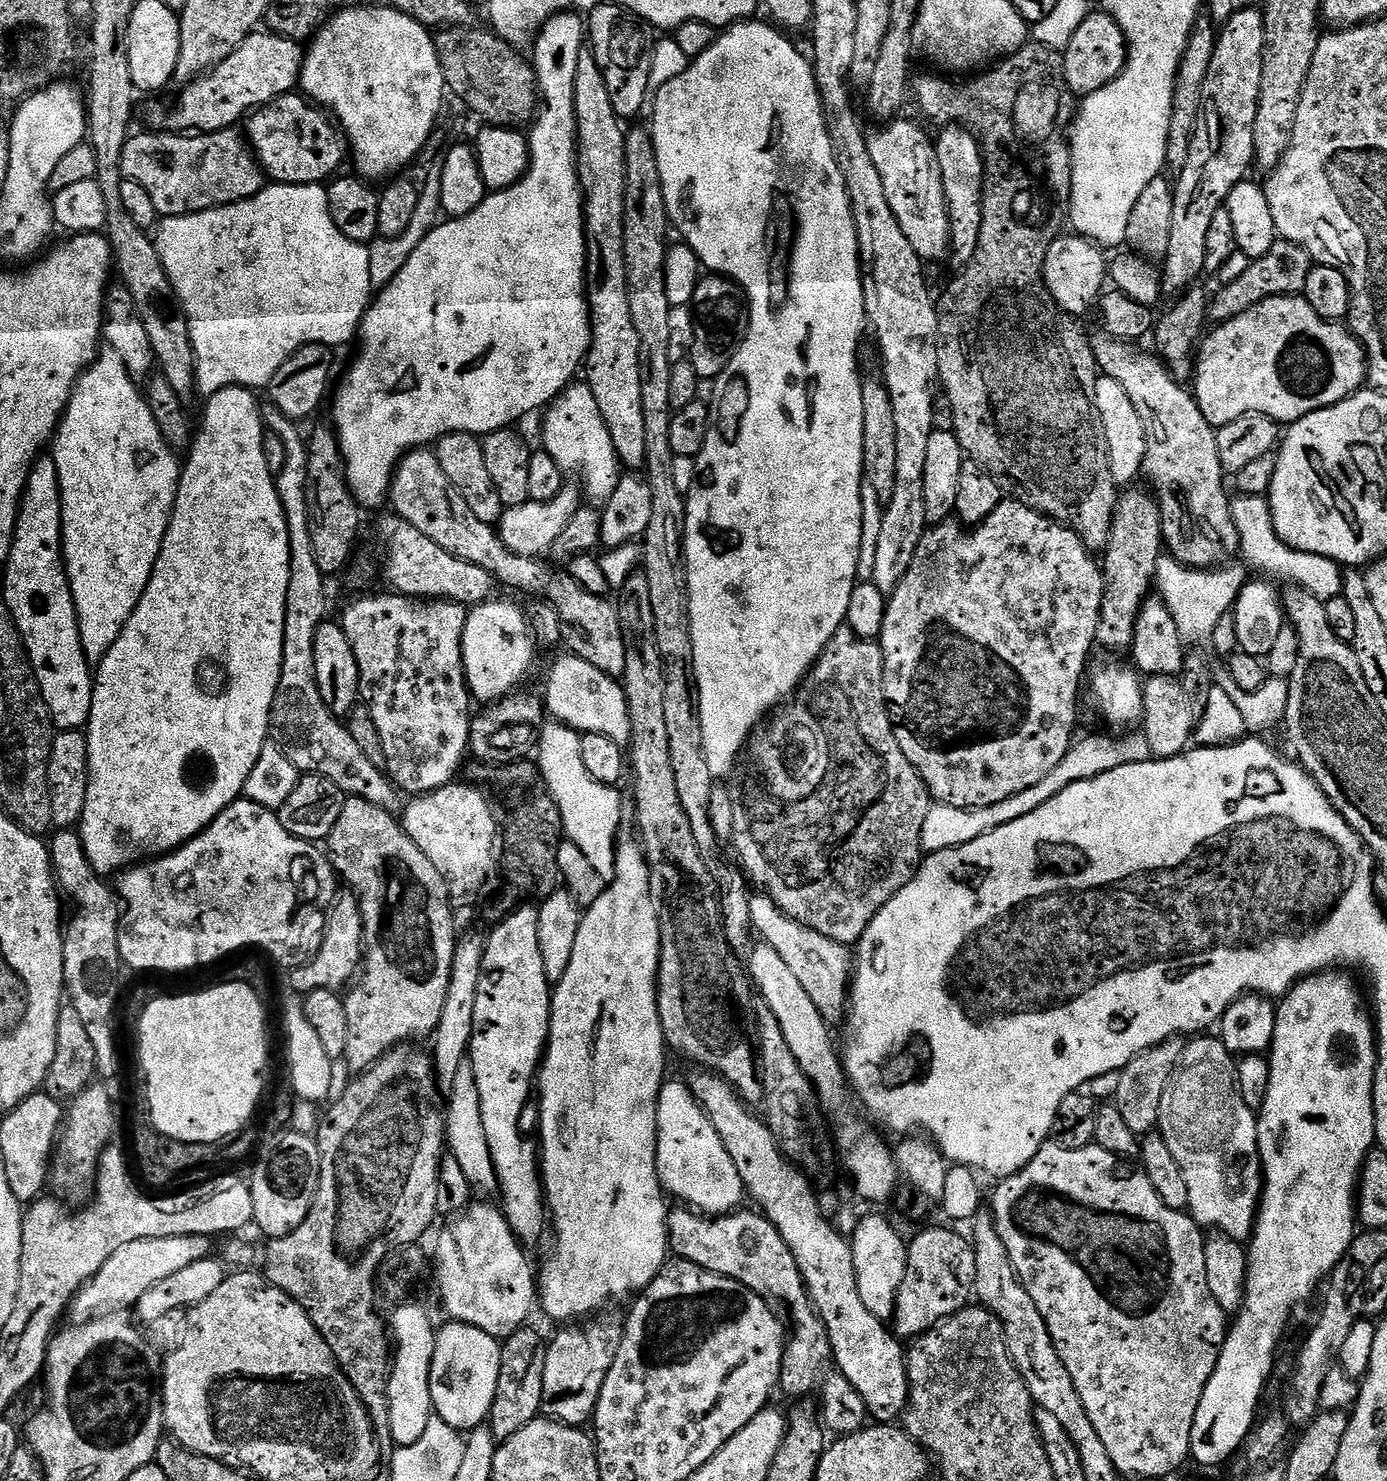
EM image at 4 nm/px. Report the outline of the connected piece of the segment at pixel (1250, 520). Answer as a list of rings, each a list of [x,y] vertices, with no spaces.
[[[1237,495],[1231,501],[1231,514],[1238,528],[1243,560],[1268,574],[1286,580],[1285,583],[1304,588],[1322,602],[1343,595],[1344,572],[1341,565],[1325,556],[1296,551],[1286,546],[1274,530],[1272,511],[1265,497]]]

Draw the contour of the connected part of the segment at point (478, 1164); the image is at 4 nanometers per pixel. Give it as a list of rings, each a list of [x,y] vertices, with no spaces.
[[[471,1057],[458,1064],[454,1086],[448,1094],[448,1108],[445,1109],[445,1141],[451,1159],[458,1162],[467,1180],[475,1189],[492,1193],[496,1187],[496,1172],[493,1170],[489,1148],[486,1146],[485,1130],[482,1127],[481,1103],[477,1082],[474,1079],[474,1066]]]

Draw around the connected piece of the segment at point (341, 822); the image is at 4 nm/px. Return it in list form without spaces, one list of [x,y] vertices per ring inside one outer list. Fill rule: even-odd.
[[[357,796],[347,797],[342,814],[338,814],[338,822],[334,822],[334,830],[327,838],[326,852],[337,877],[343,883],[345,880],[348,883],[345,885],[355,892],[364,923],[362,971],[343,997],[347,1033],[342,1059],[348,1064],[349,1073],[359,1074],[373,1068],[393,1048],[415,1041],[415,1036],[428,1038],[435,1032],[438,1018],[442,1018],[442,1006],[446,1003],[446,990],[450,990],[450,970],[458,931],[452,917],[454,908],[450,903],[448,884],[442,874],[438,874],[434,862],[414,846],[404,832],[403,823],[382,806],[374,806],[374,802],[366,802]]]

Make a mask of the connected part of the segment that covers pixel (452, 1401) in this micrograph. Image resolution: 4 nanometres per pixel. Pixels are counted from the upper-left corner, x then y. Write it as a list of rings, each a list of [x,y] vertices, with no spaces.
[[[455,1322],[445,1323],[445,1328],[442,1327],[436,1333],[436,1345],[434,1346],[434,1358],[430,1366],[430,1394],[432,1395],[432,1407],[435,1415],[441,1420],[445,1420],[452,1428],[457,1430],[471,1430],[481,1427],[487,1421],[488,1414],[492,1410],[492,1403],[494,1402],[494,1394],[498,1390],[498,1374],[500,1373],[500,1349],[502,1347],[501,1341],[497,1337],[486,1334],[482,1330],[478,1330],[469,1324],[457,1324]]]

